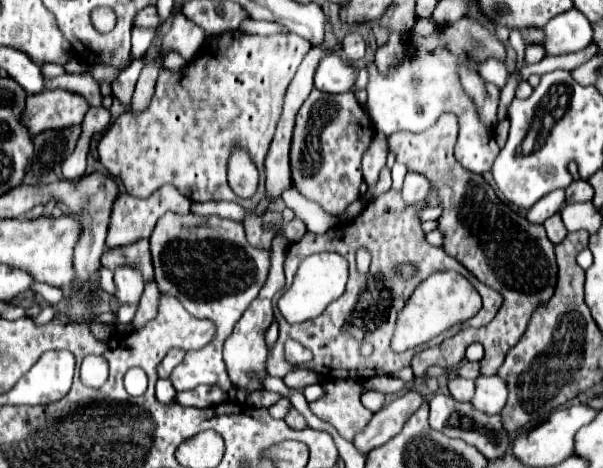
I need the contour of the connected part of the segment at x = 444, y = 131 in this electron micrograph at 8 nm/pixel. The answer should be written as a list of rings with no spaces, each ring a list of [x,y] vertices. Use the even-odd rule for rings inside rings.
[[[444,115],[436,125],[422,133],[392,133],[388,137],[388,149],[396,155],[398,163],[408,167],[408,171],[424,175],[430,183],[430,191],[438,197],[442,205],[442,215],[438,217],[438,231],[444,235],[442,249],[460,261],[480,283],[488,283],[488,287],[500,291],[504,301],[488,325],[480,329],[466,327],[454,337],[444,339],[438,347],[416,353],[410,367],[418,379],[426,379],[428,367],[458,367],[458,361],[464,359],[464,349],[470,345],[470,339],[484,345],[486,355],[482,359],[482,375],[494,375],[508,349],[524,335],[524,327],[528,327],[528,315],[532,309],[548,301],[556,287],[554,245],[546,237],[544,227],[528,225],[526,219],[518,217],[508,205],[500,203],[498,195],[482,175],[464,169],[454,159],[452,151],[456,133],[456,117]]]

